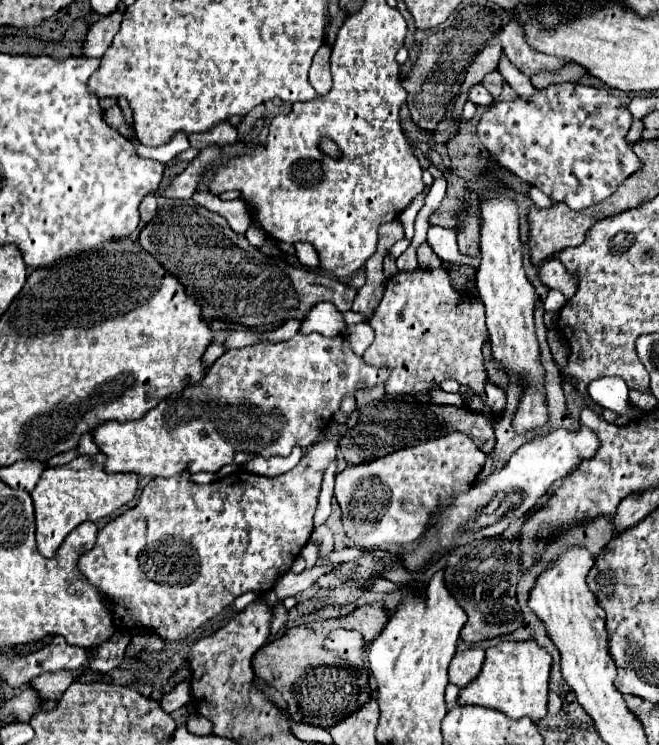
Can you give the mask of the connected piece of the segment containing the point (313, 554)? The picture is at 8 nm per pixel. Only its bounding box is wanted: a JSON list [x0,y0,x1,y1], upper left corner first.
[300,540,319,569]

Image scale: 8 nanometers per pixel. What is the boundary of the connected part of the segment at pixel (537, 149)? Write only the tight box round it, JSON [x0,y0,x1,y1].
[477,82,643,210]

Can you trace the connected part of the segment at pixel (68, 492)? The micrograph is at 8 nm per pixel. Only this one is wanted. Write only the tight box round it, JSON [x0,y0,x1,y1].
[31,454,137,558]

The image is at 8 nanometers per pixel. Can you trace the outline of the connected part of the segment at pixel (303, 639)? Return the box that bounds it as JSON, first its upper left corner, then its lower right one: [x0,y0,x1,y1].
[253,602,389,728]

